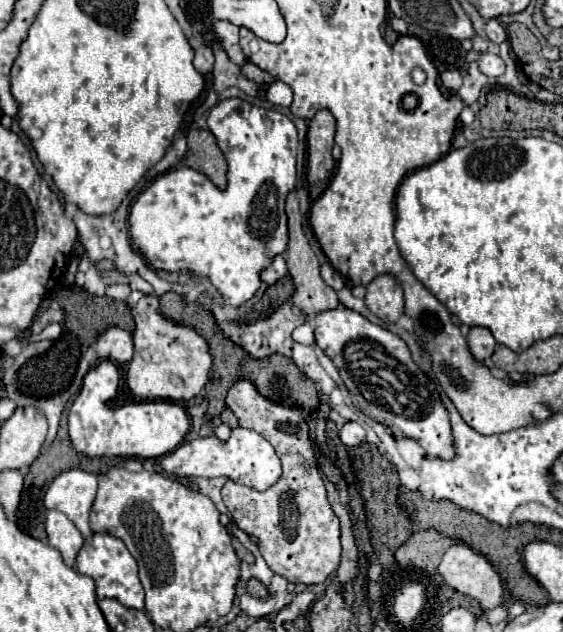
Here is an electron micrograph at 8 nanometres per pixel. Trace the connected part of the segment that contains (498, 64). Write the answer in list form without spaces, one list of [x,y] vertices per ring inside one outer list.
[[[470,50],[470,52],[468,52],[468,60],[470,60],[470,62],[478,60],[478,62],[480,62],[480,70],[482,70],[486,76],[500,76],[500,74],[504,74],[504,70],[506,70],[504,60],[502,60],[500,56],[496,56],[496,54],[488,54],[488,52],[476,54],[474,50]]]

